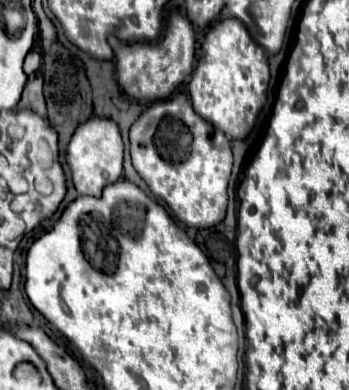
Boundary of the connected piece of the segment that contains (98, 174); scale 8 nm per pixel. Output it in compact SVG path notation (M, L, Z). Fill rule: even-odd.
M89 117L79 123L67 143L67 165L71 169L73 185L79 195L99 195L101 189L123 177L123 139L115 121L105 117Z

